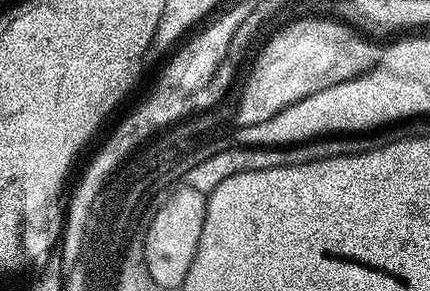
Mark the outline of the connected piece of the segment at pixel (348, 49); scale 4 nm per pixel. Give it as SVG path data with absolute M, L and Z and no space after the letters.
M331 17L295 19L282 29L280 38L267 50L262 50L256 71L250 73L247 91L240 91L240 104L234 107L234 118L239 126L256 125L270 121L282 109L330 89L342 81L365 75L379 60L381 48L353 26Z

